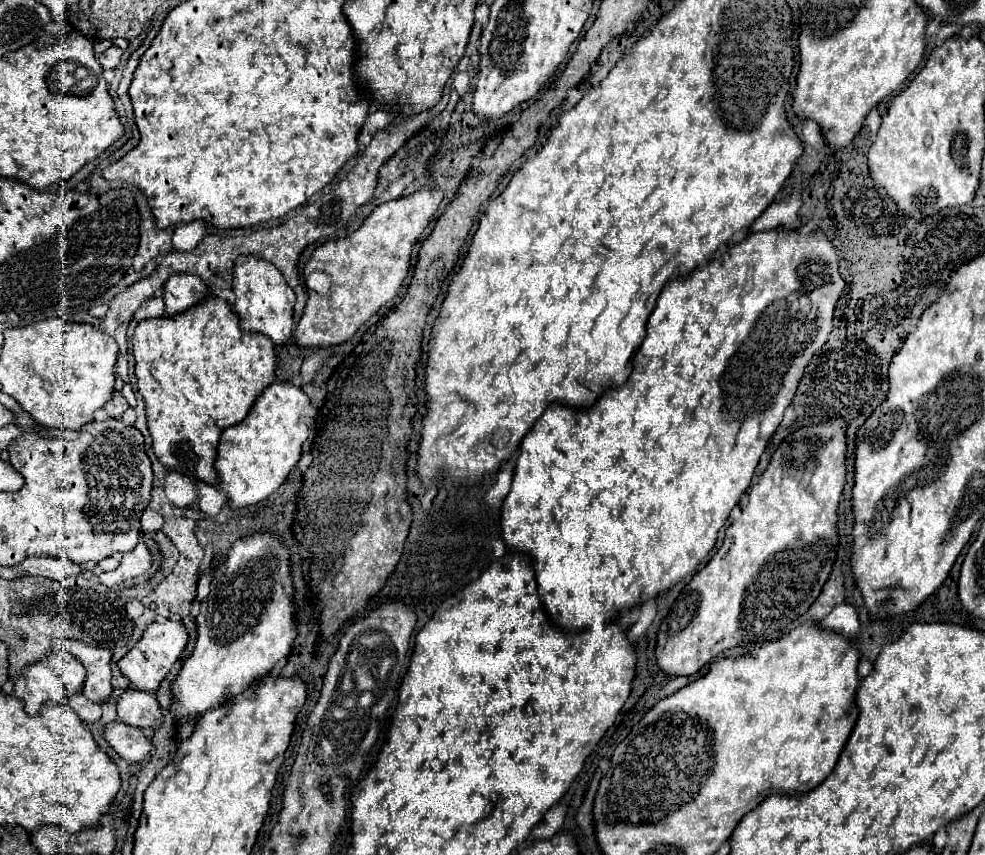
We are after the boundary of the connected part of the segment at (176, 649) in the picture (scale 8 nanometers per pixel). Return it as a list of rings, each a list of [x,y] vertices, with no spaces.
[[[166,619],[164,623],[154,621],[144,629],[142,639],[118,661],[118,669],[130,679],[130,685],[134,689],[154,693],[158,689],[160,681],[170,671],[170,667],[182,657],[186,643],[188,643],[188,633],[186,633],[186,627],[182,621],[172,621],[172,619]]]

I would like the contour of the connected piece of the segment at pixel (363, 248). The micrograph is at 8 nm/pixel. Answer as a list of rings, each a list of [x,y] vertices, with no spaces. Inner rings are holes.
[[[438,189],[416,191],[416,193],[410,193],[406,197],[388,201],[388,203],[376,207],[372,211],[372,215],[364,219],[360,229],[354,231],[352,235],[336,239],[336,241],[326,241],[324,245],[316,247],[310,261],[304,267],[305,284],[314,270],[323,271],[332,278],[332,293],[330,293],[330,297],[320,297],[318,293],[308,293],[308,303],[304,307],[302,319],[296,327],[296,331],[292,333],[292,339],[296,341],[296,345],[300,345],[304,349],[310,349],[314,345],[316,347],[342,345],[344,341],[348,341],[358,331],[360,325],[364,325],[374,313],[378,313],[380,307],[384,307],[388,301],[392,301],[396,297],[406,273],[408,273],[412,247],[418,241],[418,237],[422,235],[422,231],[426,229],[426,225],[430,223],[430,219],[436,213],[440,201],[442,201],[442,191],[438,191]]]

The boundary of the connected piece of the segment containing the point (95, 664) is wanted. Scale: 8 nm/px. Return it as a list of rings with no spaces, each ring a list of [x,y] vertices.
[[[86,647],[84,667],[88,671],[82,693],[92,701],[104,701],[112,693],[112,671],[110,671],[110,651],[102,647]]]

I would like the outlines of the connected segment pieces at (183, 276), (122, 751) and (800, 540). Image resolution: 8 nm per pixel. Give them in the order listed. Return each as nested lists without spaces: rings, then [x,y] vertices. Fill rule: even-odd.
[[[174,273],[164,285],[164,305],[168,315],[176,315],[196,305],[208,293],[206,283],[190,273]]]
[[[122,721],[108,723],[104,727],[104,739],[122,759],[130,763],[144,761],[152,751],[152,743],[144,737],[144,733],[132,725],[124,725]]]
[[[828,421],[828,423],[820,423],[814,427],[804,427],[792,435],[788,435],[788,439],[784,439],[780,443],[780,447],[774,451],[764,475],[758,479],[758,483],[752,487],[750,495],[748,495],[748,505],[742,507],[742,515],[732,521],[732,525],[726,529],[726,537],[722,541],[722,547],[716,551],[716,555],[708,561],[708,565],[704,569],[700,569],[692,581],[680,591],[680,595],[676,597],[676,601],[670,607],[670,613],[664,617],[658,635],[656,635],[656,665],[660,671],[664,671],[670,677],[690,677],[696,675],[706,663],[710,663],[710,659],[718,657],[722,651],[730,649],[730,647],[738,647],[754,641],[754,643],[764,643],[764,641],[774,641],[776,637],[782,635],[782,631],[796,621],[800,615],[804,615],[808,611],[808,607],[814,603],[814,599],[820,595],[822,585],[828,581],[828,575],[832,571],[832,563],[836,557],[836,547],[838,547],[838,535],[836,535],[836,519],[838,519],[838,503],[840,503],[840,495],[846,483],[846,469],[844,469],[844,459],[846,459],[846,435],[844,435],[844,421]]]

